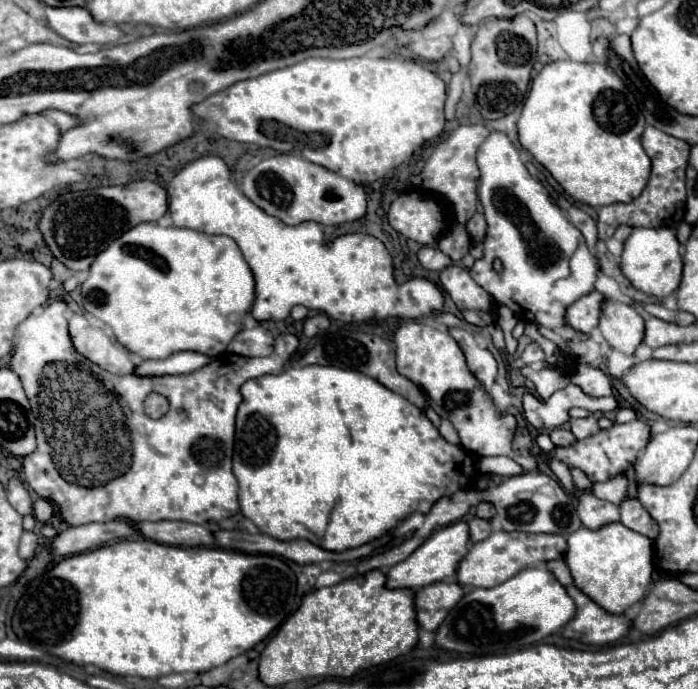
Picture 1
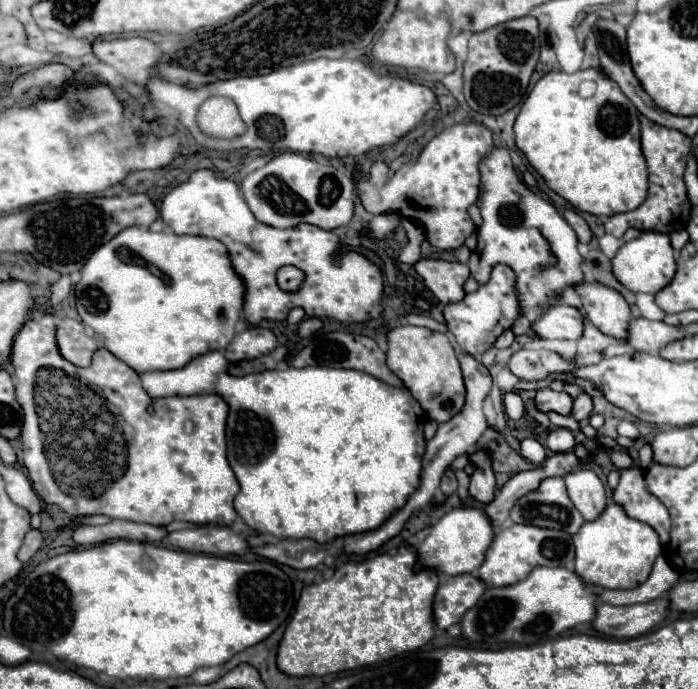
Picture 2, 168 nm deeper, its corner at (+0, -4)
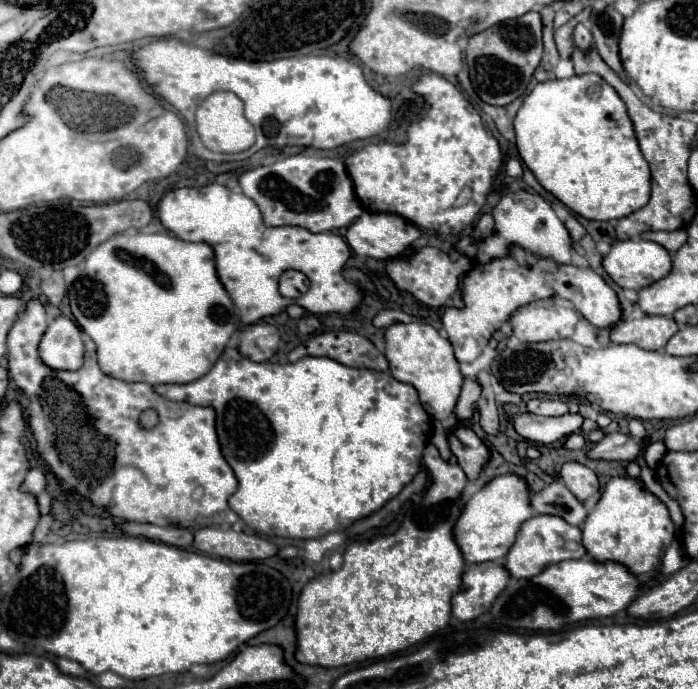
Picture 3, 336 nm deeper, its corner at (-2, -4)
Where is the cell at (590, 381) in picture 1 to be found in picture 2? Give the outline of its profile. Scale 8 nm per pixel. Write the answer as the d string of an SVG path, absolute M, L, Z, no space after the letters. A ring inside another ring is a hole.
M581 392L581 394L579 394L579 398L577 398L577 400L575 400L575 404L573 404L571 416L573 416L575 420L585 420L585 418L589 418L589 416L591 416L591 410L593 410L591 396L589 396L589 394L585 394L585 392Z

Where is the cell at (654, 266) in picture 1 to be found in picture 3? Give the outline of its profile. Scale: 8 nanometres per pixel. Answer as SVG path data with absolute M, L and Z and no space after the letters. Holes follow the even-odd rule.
M621 240L615 242L611 252L603 258L603 268L605 272L613 278L615 284L619 284L621 288L633 288L633 290L641 290L647 288L655 282L659 282L661 278L665 278L671 272L671 256L669 252L651 240Z

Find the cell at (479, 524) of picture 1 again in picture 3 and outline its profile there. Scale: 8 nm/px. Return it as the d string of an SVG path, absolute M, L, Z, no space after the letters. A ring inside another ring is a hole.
M605 434L593 448L587 452L587 458L591 460L617 460L617 462L631 462L637 460L641 452L641 444L633 442L627 434Z

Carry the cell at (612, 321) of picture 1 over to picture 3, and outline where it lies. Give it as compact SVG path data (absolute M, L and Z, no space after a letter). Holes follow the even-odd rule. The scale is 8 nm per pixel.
M511 256L495 258L489 264L475 266L463 278L463 308L445 308L443 312L443 328L447 330L449 342L455 348L455 358L459 362L473 362L483 348L489 344L493 334L501 330L505 322L511 320L515 310L545 300L551 296L565 298L573 302L577 312L587 318L595 328L611 328L621 320L623 308L615 294L615 290L591 268L577 268L555 264L551 260L537 260L531 270L519 266Z

